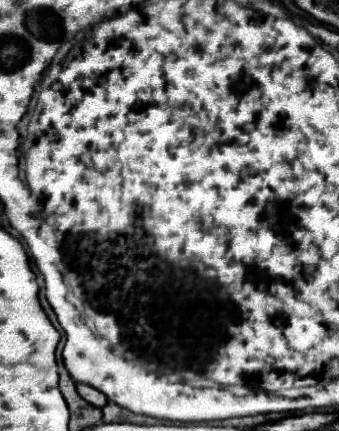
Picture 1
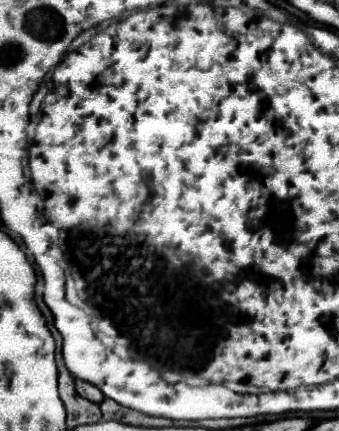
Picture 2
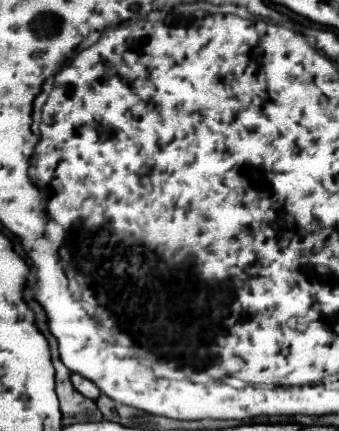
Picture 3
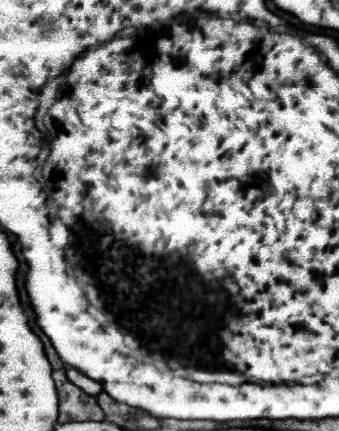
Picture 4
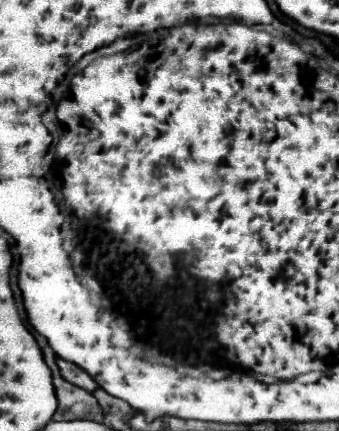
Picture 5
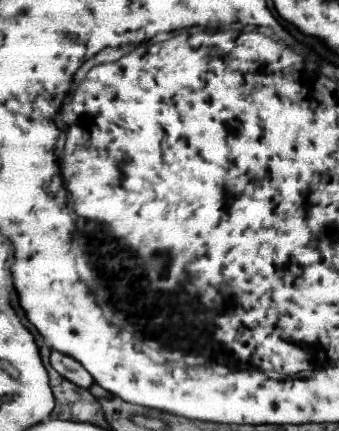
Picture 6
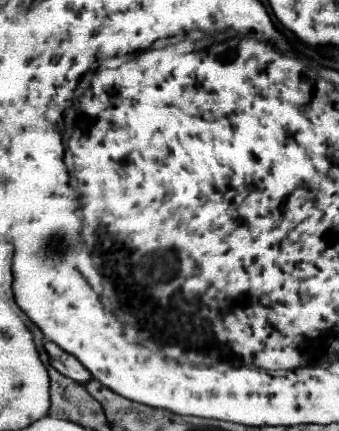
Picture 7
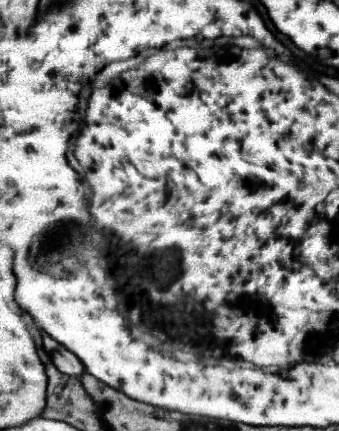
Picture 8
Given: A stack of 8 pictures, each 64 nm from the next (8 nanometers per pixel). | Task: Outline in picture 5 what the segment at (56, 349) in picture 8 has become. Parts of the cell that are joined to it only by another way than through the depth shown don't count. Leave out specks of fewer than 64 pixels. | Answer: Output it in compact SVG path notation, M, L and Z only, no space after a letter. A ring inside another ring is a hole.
M56 356L56 364L58 364L64 380L68 380L68 382L72 382L72 384L88 390L88 392L94 392L98 388L98 384L92 380L92 376L88 372L84 372L80 366L76 366L64 358L58 358L58 356Z

